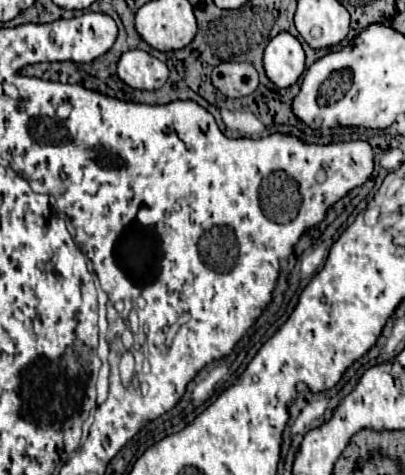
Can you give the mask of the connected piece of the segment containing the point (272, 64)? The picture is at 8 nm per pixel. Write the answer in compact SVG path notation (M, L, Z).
M290 32L274 36L264 50L264 70L278 88L292 86L304 72L304 48Z

